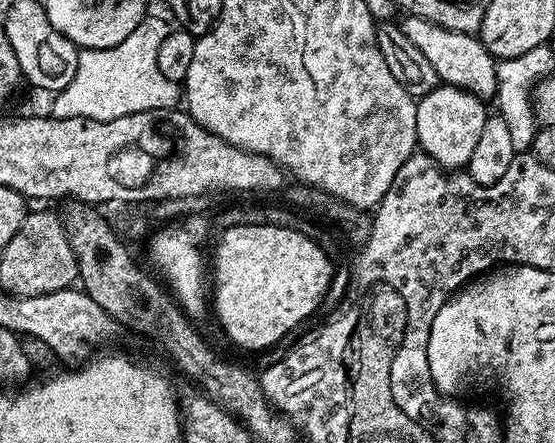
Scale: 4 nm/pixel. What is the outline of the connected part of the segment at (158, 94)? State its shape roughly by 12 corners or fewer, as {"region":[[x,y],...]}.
{"region":[[146,17],[113,48],[82,50],[52,118],[167,111],[171,30]]}

